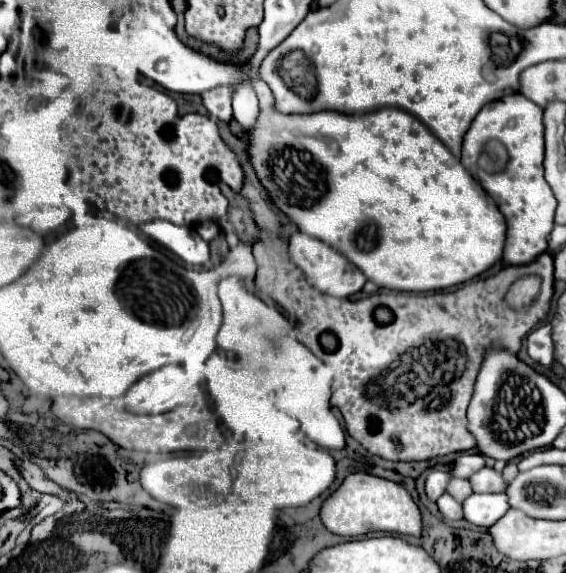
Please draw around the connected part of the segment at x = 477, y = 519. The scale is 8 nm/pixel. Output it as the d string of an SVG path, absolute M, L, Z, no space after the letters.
M473 493L463 501L465 519L479 527L491 527L499 521L507 511L507 495L505 493Z

